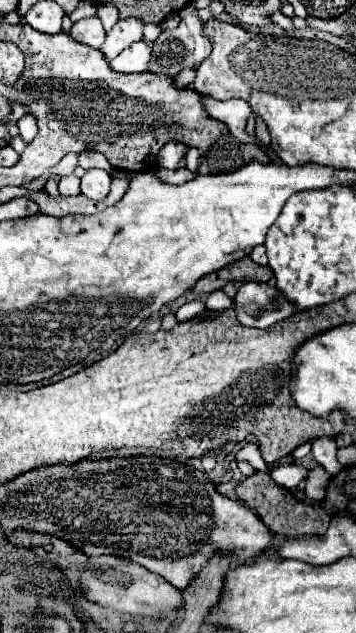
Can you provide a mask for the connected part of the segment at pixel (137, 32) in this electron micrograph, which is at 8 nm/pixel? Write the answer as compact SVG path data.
M138 18L118 20L118 24L106 34L106 40L104 40L102 48L100 48L104 58L112 60L126 46L142 40L142 28L144 28L144 22L138 22Z

